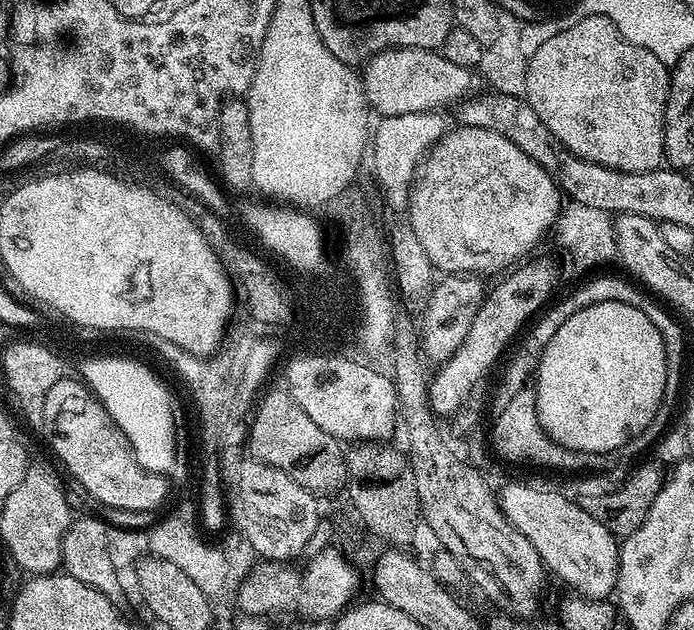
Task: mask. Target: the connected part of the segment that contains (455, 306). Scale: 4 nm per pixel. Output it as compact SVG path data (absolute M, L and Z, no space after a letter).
M444 274L431 285L426 296L428 305L424 308L424 325L418 328L422 352L428 360L446 361L462 346L470 330L470 322L474 322L486 295L484 284L483 279L472 274Z

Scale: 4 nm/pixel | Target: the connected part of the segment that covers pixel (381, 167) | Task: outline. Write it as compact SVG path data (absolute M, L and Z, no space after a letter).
M443 111L419 112L418 114L394 114L383 117L382 123L370 136L370 160L372 172L384 192L407 193L410 182L417 177L418 169L432 145L449 131L450 123Z

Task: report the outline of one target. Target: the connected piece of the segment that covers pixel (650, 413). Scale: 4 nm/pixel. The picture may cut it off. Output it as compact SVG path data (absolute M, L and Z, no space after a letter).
M598 302L594 306L586 306L574 314L570 314L567 322L555 332L554 338L550 338L550 346L540 359L540 366L534 373L534 389L537 398L538 420L542 430L545 431L554 442L562 447L579 452L612 452L615 448L621 448L626 442L630 442L635 436L640 436L654 422L654 414L658 414L658 406L662 406L662 394L666 390L666 374L668 373L668 359L666 358L666 346L662 342L662 334L658 334L658 326L642 314L642 310L634 310L634 306L626 306L626 302Z

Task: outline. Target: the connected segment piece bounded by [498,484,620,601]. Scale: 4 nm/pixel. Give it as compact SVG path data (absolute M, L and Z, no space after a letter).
M508 484L504 489L499 489L498 499L502 514L530 540L553 577L556 575L562 583L569 584L571 591L577 596L583 596L586 600L607 601L616 591L616 575L620 569L617 537L610 530L606 530L602 522L590 518L590 514L579 508L571 496L560 492L535 488L532 484Z

